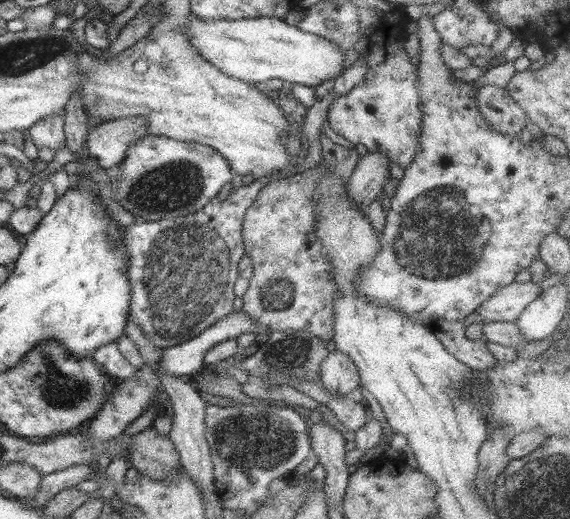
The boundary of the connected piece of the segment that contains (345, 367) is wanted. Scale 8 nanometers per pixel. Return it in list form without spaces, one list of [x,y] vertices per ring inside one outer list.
[[[336,348],[322,359],[319,376],[319,381],[324,385],[324,389],[330,393],[336,393],[336,395],[348,397],[349,392],[359,385],[356,366]]]

